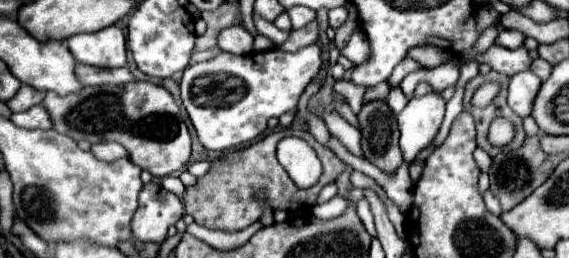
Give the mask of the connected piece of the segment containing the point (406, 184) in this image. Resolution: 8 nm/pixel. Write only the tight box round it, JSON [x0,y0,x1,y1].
[329,137,413,213]

